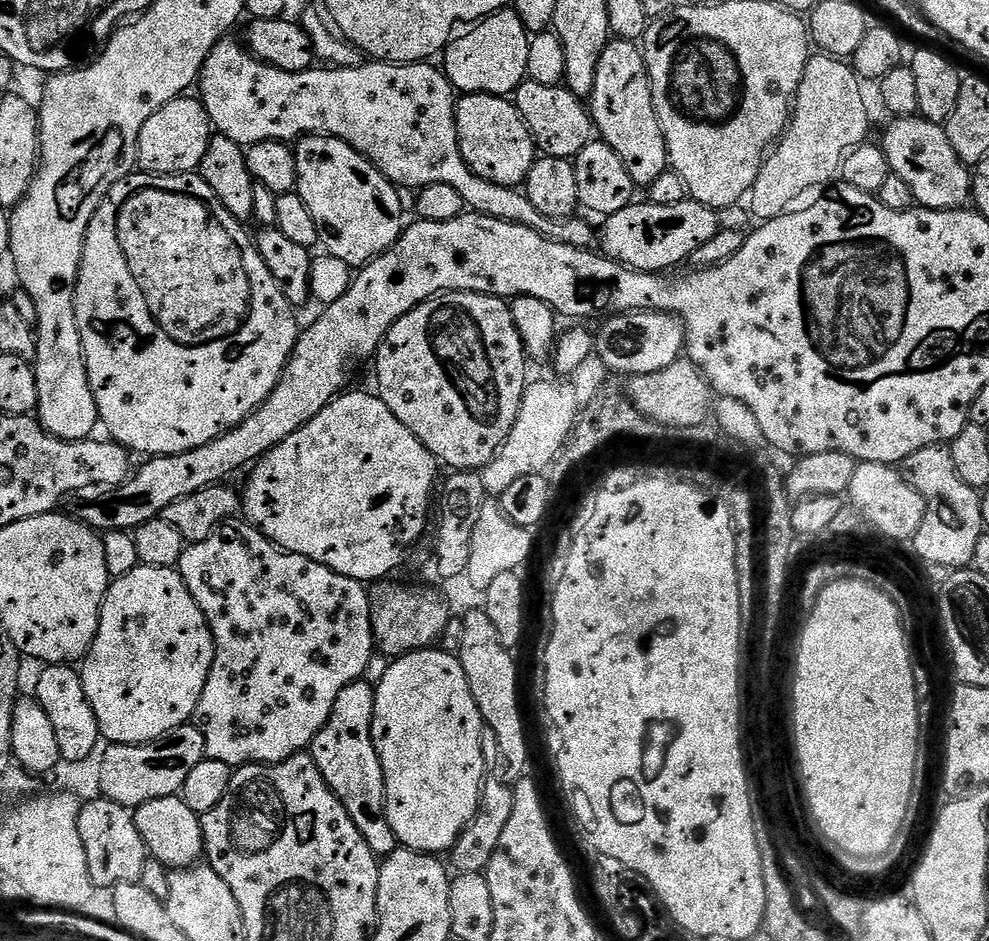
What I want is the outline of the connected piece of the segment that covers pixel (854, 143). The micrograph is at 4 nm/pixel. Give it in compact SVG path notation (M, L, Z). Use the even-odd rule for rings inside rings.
M827 54L809 59L794 97L788 127L765 155L750 193L750 212L757 221L783 215L803 192L835 179L849 152L869 139L868 104L860 87L862 81L851 63Z

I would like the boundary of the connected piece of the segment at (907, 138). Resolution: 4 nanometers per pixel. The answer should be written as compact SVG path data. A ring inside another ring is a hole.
M901 116L891 121L892 125L884 132L882 147L891 175L902 178L910 190L914 190L914 198L921 208L933 208L939 212L945 212L951 208L963 208L969 203L972 194L972 172L969 165L954 154L954 146L950 146L950 138L947 131L941 125L925 120L923 116Z

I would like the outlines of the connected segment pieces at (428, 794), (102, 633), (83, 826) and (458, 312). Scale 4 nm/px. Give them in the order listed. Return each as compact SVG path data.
M431 646L421 648L420 651L408 652L395 657L392 665L380 676L380 684L375 685L376 701L374 702L374 718L372 719L372 737L374 738L374 750L382 762L382 774L384 775L384 809L386 818L390 822L390 830L394 830L396 842L399 847L408 848L411 852L426 852L429 854L448 854L458 842L458 838L466 830L466 826L476 817L476 811L480 809L480 795L484 789L486 773L484 764L486 757L482 754L482 730L485 722L480 717L478 706L474 702L474 694L470 690L470 682L466 682L466 670L462 670L459 655Z
M141 564L139 568L130 570L130 574L115 577L109 583L107 594L104 595L100 621L98 622L98 634L90 646L88 655L82 661L82 671L80 672L82 686L86 690L86 698L94 710L94 718L98 718L101 737L108 744L151 744L163 740L169 732L172 732L178 726L189 723L196 715L196 707L202 698L202 690L206 686L206 678L210 674L215 657L216 643L212 637L212 632L208 628L206 618L202 614L198 602L194 602L186 582L176 568L159 568L158 566Z
M95 798L81 807L78 814L78 834L82 834L82 847L86 849L86 866L90 866L90 878L97 889L111 890L118 884L134 884L139 881L142 866L150 859L144 845L133 809L118 806L103 798Z
M449 292L433 296L426 303L410 310L410 314L398 318L398 322L394 322L394 326L380 343L374 363L376 363L376 384L380 387L378 395L382 402L386 402L386 406L390 406L390 414L394 414L394 418L398 418L398 422L402 422L402 426L406 426L406 430L410 430L410 434L414 434L414 438L418 438L418 442L422 442L422 446L426 446L426 450L430 450L430 454L436 457L443 467L445 464L448 470L457 472L482 470L488 465L490 458L494 458L494 454L506 442L518 418L522 394L530 383L530 375L528 376L530 361L528 355L524 353L524 343L518 334L518 326L512 317L509 301L499 296L483 296L477 292Z

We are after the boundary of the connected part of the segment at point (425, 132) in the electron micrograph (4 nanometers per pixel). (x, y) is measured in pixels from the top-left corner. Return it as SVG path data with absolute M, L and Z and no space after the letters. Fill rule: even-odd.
M233 38L222 39L216 43L214 50L210 50L210 58L206 58L206 62L200 71L200 79L198 81L198 89L200 88L200 93L198 93L199 99L202 101L204 109L208 111L208 117L210 118L213 129L215 129L219 135L230 138L242 146L266 142L267 140L292 142L301 136L307 136L309 134L314 136L333 136L339 140L345 140L351 148L358 150L358 154L362 154L366 157L366 159L369 160L389 182L396 185L397 188L419 190L426 186L434 186L435 184L454 186L454 190L458 190L458 194L462 194L465 209L477 212L480 216L489 216L490 218L498 218L499 220L514 222L522 226L530 226L534 230L538 230L544 236L550 237L551 240L557 240L558 242L569 244L575 248L591 249L593 247L594 228L591 228L586 221L580 220L581 218L569 218L566 220L551 220L550 218L546 218L546 214L538 214L538 210L534 210L534 202L530 202L528 195L521 191L520 188L507 188L506 186L491 184L470 170L470 166L464 161L460 153L460 143L458 142L458 134L456 133L456 102L458 96L453 89L452 83L448 81L443 71L441 71L437 65L435 68L435 63L381 64L379 62L361 62L355 64L352 68L313 66L304 72L287 72L286 70L278 70L274 66L264 64L261 60L257 60L241 41L239 44L238 41L232 39Z

